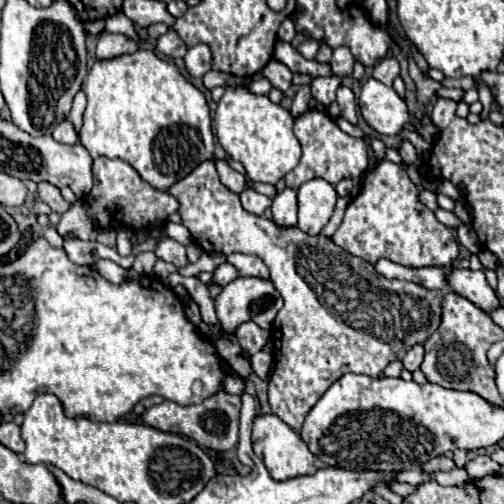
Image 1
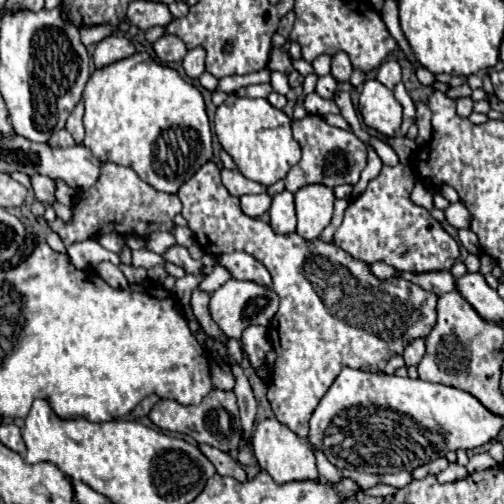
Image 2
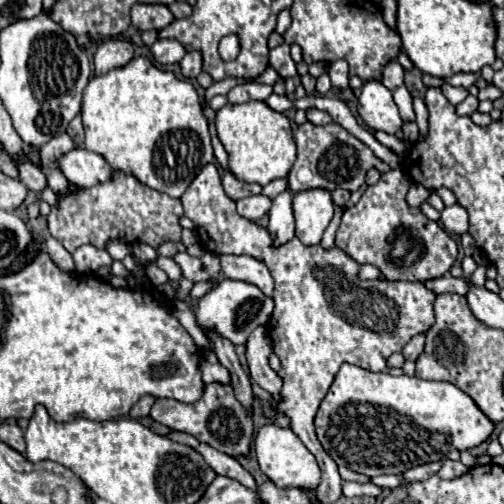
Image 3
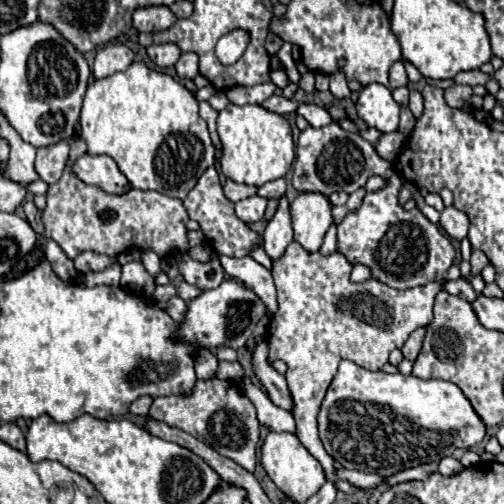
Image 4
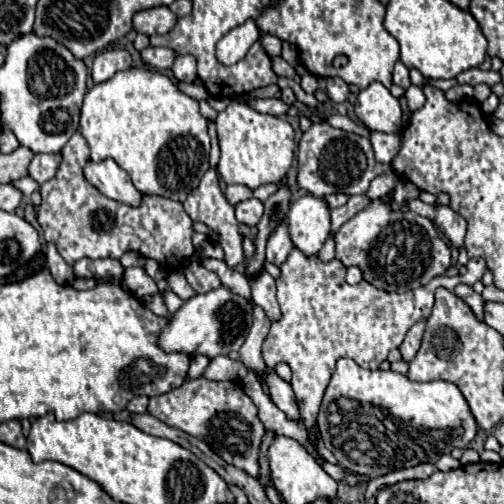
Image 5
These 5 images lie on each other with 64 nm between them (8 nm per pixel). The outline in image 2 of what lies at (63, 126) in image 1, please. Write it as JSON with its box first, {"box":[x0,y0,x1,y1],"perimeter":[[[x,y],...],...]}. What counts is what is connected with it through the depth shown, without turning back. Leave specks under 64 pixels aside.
{"box":[50,128,76,146],"perimeter":[[[62,128],[62,130],[54,132],[54,134],[52,134],[52,138],[50,138],[50,142],[52,142],[52,144],[56,144],[56,146],[74,146],[74,144],[76,144],[76,142],[74,142],[74,138],[72,138],[72,134],[70,134],[66,128]]]}

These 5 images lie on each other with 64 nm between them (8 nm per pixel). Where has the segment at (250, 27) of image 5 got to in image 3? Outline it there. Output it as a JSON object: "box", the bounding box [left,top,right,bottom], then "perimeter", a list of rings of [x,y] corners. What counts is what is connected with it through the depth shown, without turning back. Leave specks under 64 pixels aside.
{"box":[218,36,240,60],"perimeter":[[[226,36],[226,38],[222,38],[218,50],[220,50],[220,56],[222,56],[224,60],[232,60],[232,58],[236,58],[236,56],[238,56],[238,50],[240,50],[238,36]]]}

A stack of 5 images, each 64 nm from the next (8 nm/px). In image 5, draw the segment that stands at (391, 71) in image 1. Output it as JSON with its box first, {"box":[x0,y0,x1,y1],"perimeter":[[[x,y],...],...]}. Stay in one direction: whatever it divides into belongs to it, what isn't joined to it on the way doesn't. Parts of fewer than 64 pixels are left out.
{"box":[394,62,410,90],"perimeter":[[[398,62],[396,66],[394,66],[394,84],[396,86],[402,86],[404,90],[410,86],[410,76],[408,76],[408,68],[402,64],[402,62]]]}

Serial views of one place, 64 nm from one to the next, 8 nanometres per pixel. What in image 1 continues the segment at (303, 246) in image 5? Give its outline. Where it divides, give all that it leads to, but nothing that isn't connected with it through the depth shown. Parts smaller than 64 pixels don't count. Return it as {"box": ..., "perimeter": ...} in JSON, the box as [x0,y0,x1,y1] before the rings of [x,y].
{"box":[298,178,338,236],"perimeter":[[[312,178],[306,184],[302,184],[298,190],[298,228],[308,232],[310,236],[320,234],[322,226],[330,220],[330,216],[334,212],[336,200],[338,200],[338,194],[336,194],[334,186],[322,178]]]}

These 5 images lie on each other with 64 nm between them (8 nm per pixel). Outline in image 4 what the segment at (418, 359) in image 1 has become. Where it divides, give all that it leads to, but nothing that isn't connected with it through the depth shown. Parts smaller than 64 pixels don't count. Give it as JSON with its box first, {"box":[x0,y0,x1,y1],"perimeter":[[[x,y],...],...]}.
{"box":[402,328,426,360],"perimeter":[[[418,328],[416,332],[412,332],[412,336],[406,340],[406,344],[402,346],[402,354],[404,354],[404,358],[408,358],[408,360],[416,360],[416,356],[420,354],[420,350],[422,350],[422,342],[424,342],[424,334],[426,334],[426,330],[424,328]]]}

